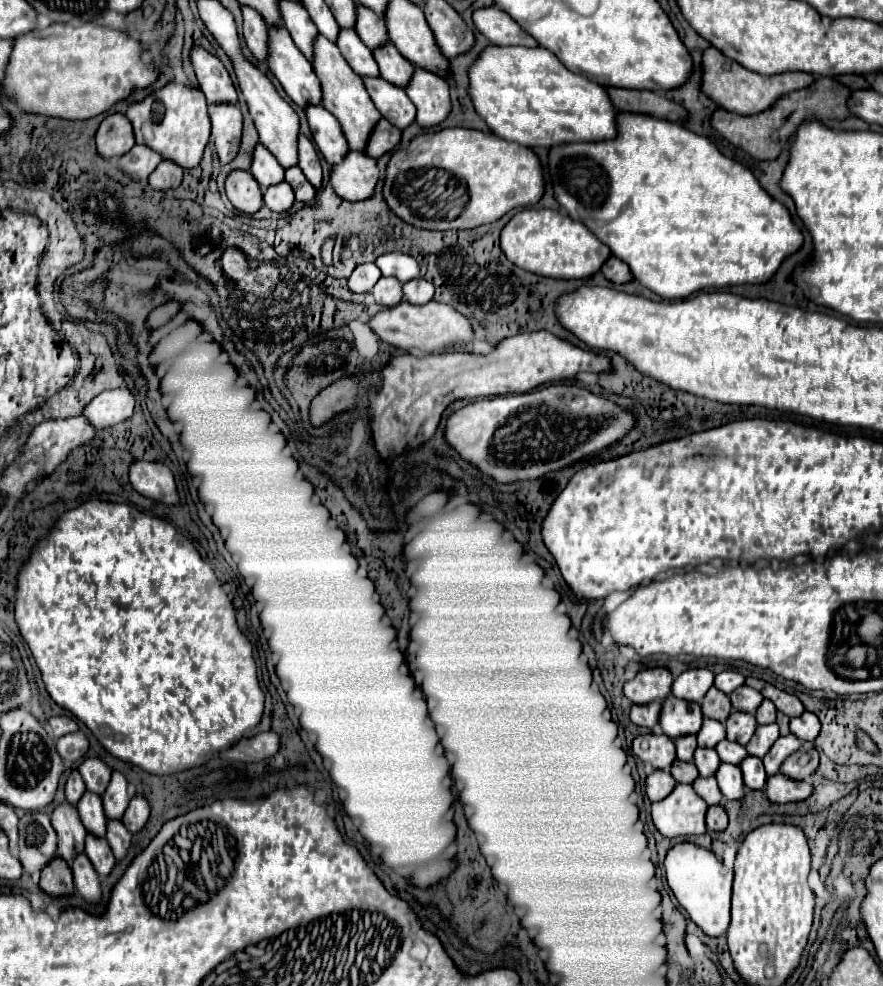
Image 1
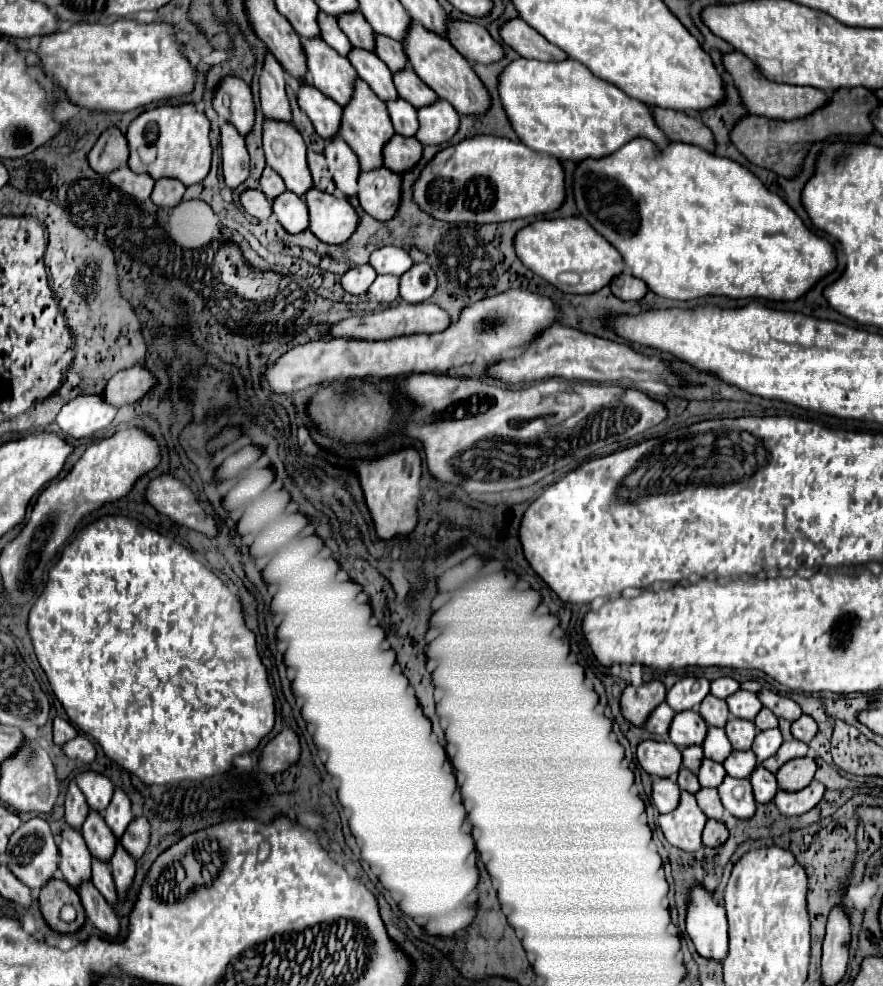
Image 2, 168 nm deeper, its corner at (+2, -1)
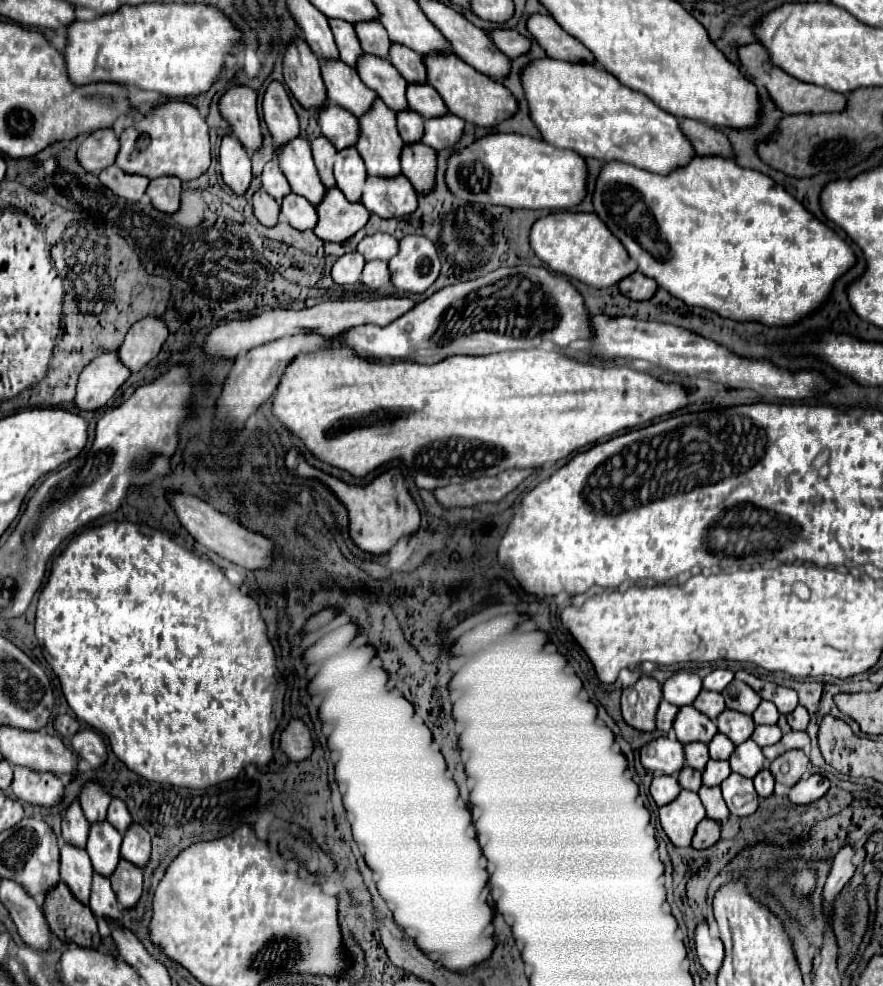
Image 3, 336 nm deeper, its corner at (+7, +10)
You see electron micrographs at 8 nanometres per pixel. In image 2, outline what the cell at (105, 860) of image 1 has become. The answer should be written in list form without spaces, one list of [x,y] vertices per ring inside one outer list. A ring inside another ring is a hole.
[[[92,860],[92,882],[110,904],[116,902],[118,894],[116,894],[116,886],[114,886],[114,878],[112,878],[108,862]]]

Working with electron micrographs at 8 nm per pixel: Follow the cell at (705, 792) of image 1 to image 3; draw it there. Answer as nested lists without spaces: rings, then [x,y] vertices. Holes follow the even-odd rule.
[[[701,787],[699,789],[699,797],[707,809],[707,817],[721,823],[723,819],[729,817],[729,809],[723,801],[723,795],[721,795],[721,789],[719,787]]]

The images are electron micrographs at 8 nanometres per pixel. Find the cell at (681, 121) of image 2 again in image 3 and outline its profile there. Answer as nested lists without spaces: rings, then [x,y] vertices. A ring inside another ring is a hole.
[[[681,119],[679,125],[685,131],[685,135],[691,139],[697,155],[703,155],[703,157],[717,155],[717,157],[725,157],[725,159],[735,159],[733,147],[723,131],[713,129],[705,123],[693,121],[693,119]]]

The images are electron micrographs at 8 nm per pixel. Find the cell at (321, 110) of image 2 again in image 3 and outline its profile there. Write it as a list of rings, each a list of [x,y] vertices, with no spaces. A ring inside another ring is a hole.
[[[325,105],[319,111],[321,135],[327,137],[337,151],[347,149],[349,145],[357,145],[357,117],[337,105]]]

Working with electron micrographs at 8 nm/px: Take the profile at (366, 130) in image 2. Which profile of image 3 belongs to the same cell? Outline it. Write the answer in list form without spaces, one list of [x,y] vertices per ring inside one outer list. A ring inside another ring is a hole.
[[[377,99],[373,103],[373,107],[359,117],[359,125],[361,125],[361,137],[357,141],[357,151],[365,161],[367,173],[371,177],[399,177],[401,175],[401,149],[405,147],[399,133],[397,133],[397,115],[381,101]]]

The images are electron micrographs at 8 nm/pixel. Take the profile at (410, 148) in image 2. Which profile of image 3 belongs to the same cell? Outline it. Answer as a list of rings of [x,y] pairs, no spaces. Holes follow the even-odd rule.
[[[423,143],[405,145],[401,155],[401,169],[417,193],[431,193],[435,185],[437,151]]]

